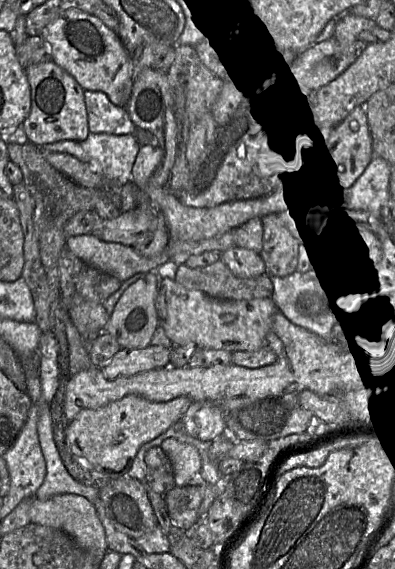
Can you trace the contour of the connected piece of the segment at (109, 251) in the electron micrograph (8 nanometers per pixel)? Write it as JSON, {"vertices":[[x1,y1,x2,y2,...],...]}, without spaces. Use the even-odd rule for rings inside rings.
{"vertices":[[92,234,68,237,66,248,87,264,116,277,121,282,126,281,137,273,155,271,159,266,171,260,167,248,157,256,147,257,137,252,133,246,106,242]]}

